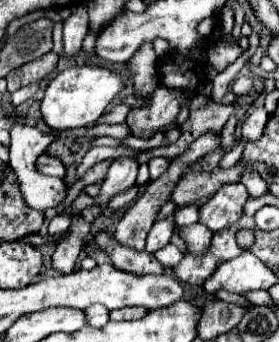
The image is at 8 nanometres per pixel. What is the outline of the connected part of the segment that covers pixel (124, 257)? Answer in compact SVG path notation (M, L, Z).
M104 232L96 234L96 242L112 258L112 264L118 270L132 272L132 274L162 274L166 270L166 266L162 266L154 254L120 246L114 238L110 238Z

